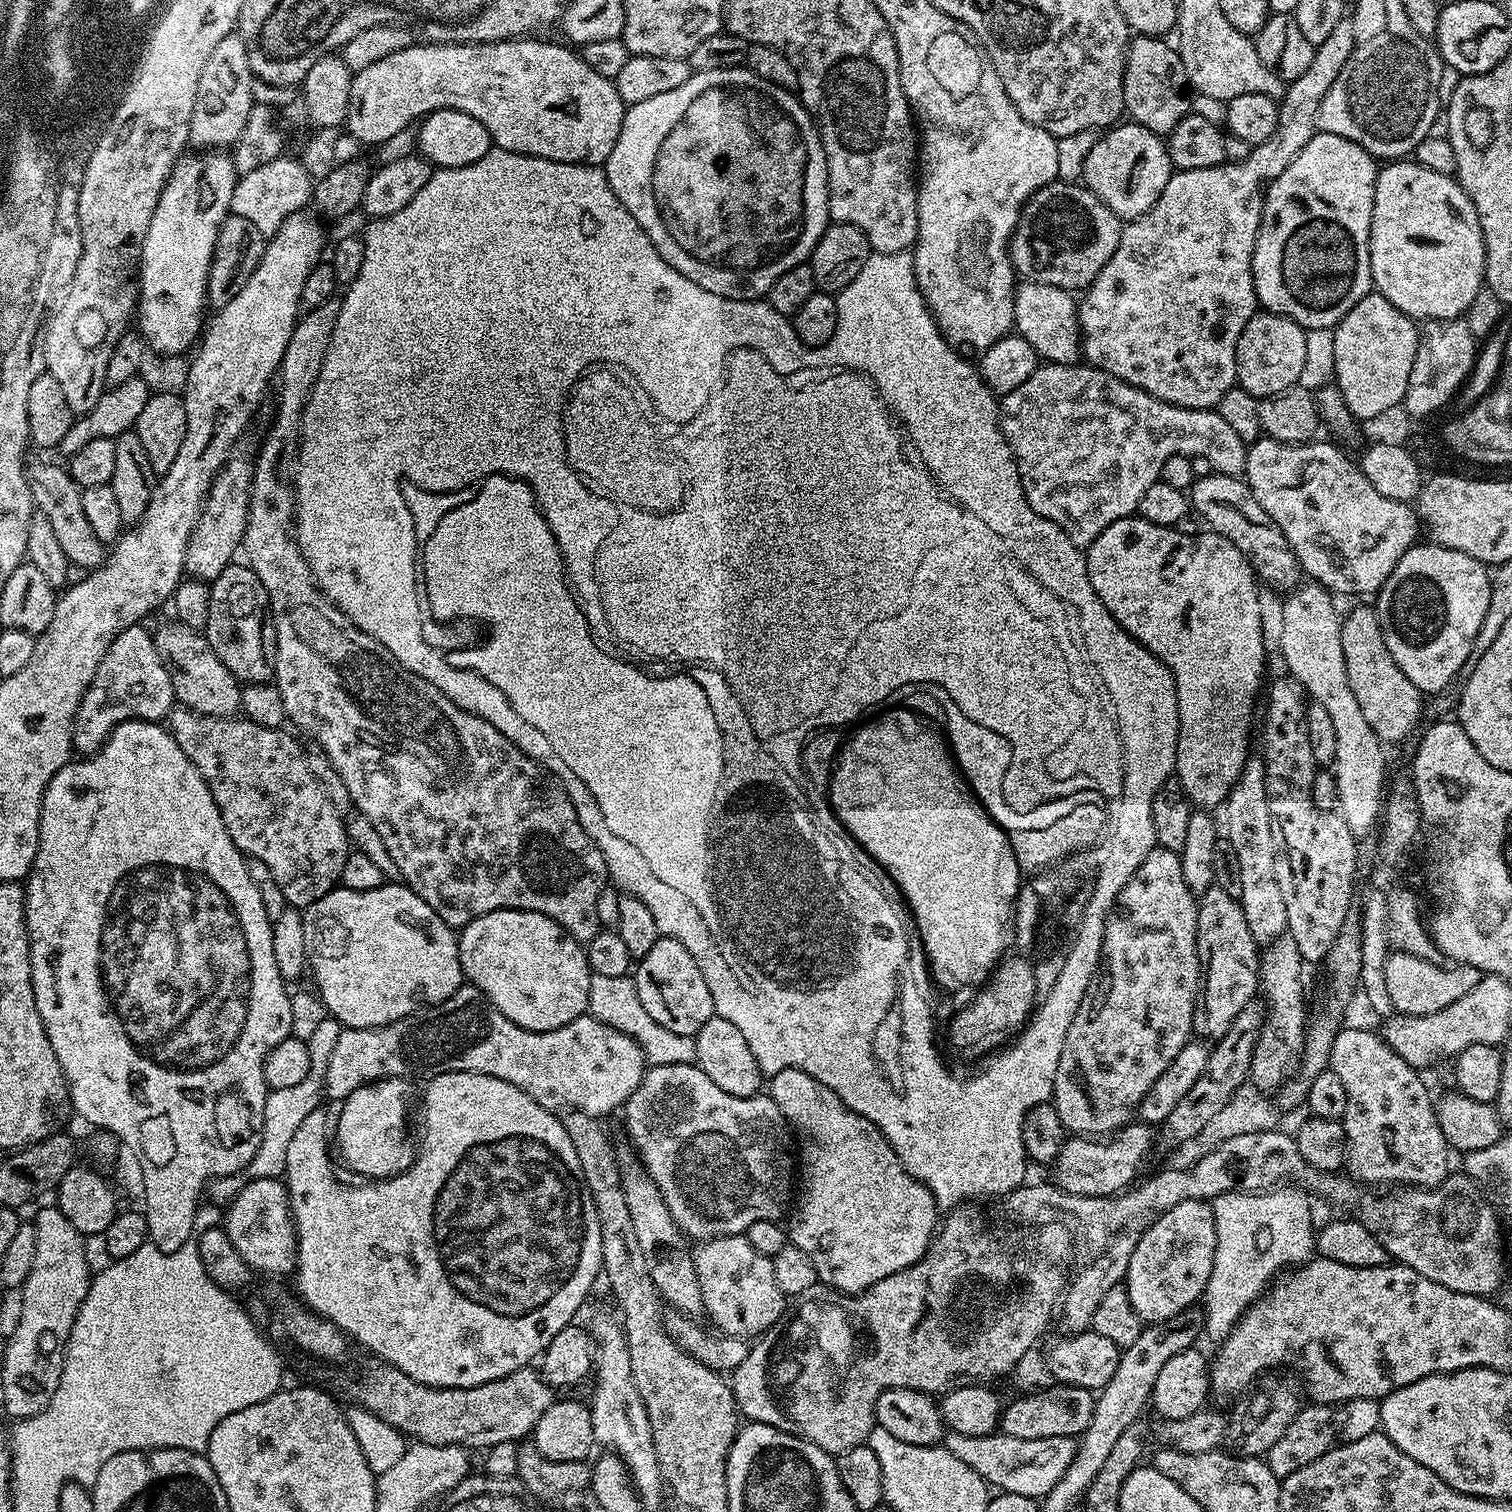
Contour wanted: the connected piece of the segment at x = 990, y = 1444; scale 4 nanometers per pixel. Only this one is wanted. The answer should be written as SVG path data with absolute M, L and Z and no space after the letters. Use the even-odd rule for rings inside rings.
M996 1430L992 1435L968 1437L949 1431L942 1441L943 1447L954 1454L954 1458L966 1462L970 1470L974 1470L988 1481L993 1489L1001 1493L1022 1494L1033 1498L1043 1498L1059 1480L1076 1457L1077 1441L1071 1436L1055 1436L1054 1438L1010 1438Z

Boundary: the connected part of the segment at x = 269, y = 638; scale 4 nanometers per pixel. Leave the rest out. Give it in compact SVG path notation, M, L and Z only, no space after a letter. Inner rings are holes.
M233 562L226 566L226 570L222 570L222 574L218 574L216 580L211 581L208 592L209 618L202 632L207 637L214 654L230 674L245 685L269 683L276 675L276 631L272 621L272 609L268 606L268 595L262 582L258 582L258 574L254 574L254 570L249 568L247 563Z

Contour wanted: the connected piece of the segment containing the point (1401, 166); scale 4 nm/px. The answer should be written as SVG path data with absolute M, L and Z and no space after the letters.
M1397 158L1391 162L1385 163L1377 171L1376 184L1374 185L1374 210L1370 218L1370 274L1375 291L1381 296L1385 296L1402 314L1412 317L1417 322L1425 320L1459 320L1467 313L1470 302L1485 287L1484 279L1484 235L1480 219L1476 213L1476 207L1464 193L1464 187L1461 186L1451 175L1446 173L1435 173L1422 164L1416 163L1412 158Z

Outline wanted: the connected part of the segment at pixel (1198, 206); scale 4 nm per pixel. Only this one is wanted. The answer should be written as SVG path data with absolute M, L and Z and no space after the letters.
M1345 18L1338 22L1338 26L1334 26L1334 31L1326 37L1326 42L1316 45L1314 62L1310 62L1310 66L1305 72L1285 87L1284 95L1278 100L1278 126L1274 126L1274 134L1270 134L1270 138L1266 138L1266 142L1255 145L1252 153L1244 161L1225 162L1218 166L1210 166L1206 170L1173 171L1170 182L1166 182L1166 190L1162 190L1158 202L1152 209L1136 220L1127 221L1121 227L1118 250L1114 250L1110 262L1106 262L1106 266L1102 266L1102 270L1096 275L1094 282L1088 285L1083 293L1084 301L1081 299L1078 304L1082 356L1091 367L1109 372L1114 378L1124 380L1130 386L1141 388L1146 394L1179 408L1215 409L1222 394L1226 394L1226 390L1234 387L1237 383L1236 347L1238 338L1242 334L1242 330L1246 330L1246 322L1250 322L1250 318L1258 311L1254 278L1252 277L1252 255L1254 254L1256 235L1260 229L1260 215L1264 209L1264 187L1271 184L1274 178L1278 178L1278 174L1282 174L1282 170L1286 170L1286 166L1290 166L1290 162L1294 162L1294 158L1298 158L1298 154L1306 146L1306 142L1310 142L1310 138L1316 135L1318 106L1322 106L1322 98L1326 94L1326 90L1330 90L1334 78L1338 78L1338 74L1342 74L1342 66L1346 66L1353 50L1354 26L1351 19Z

